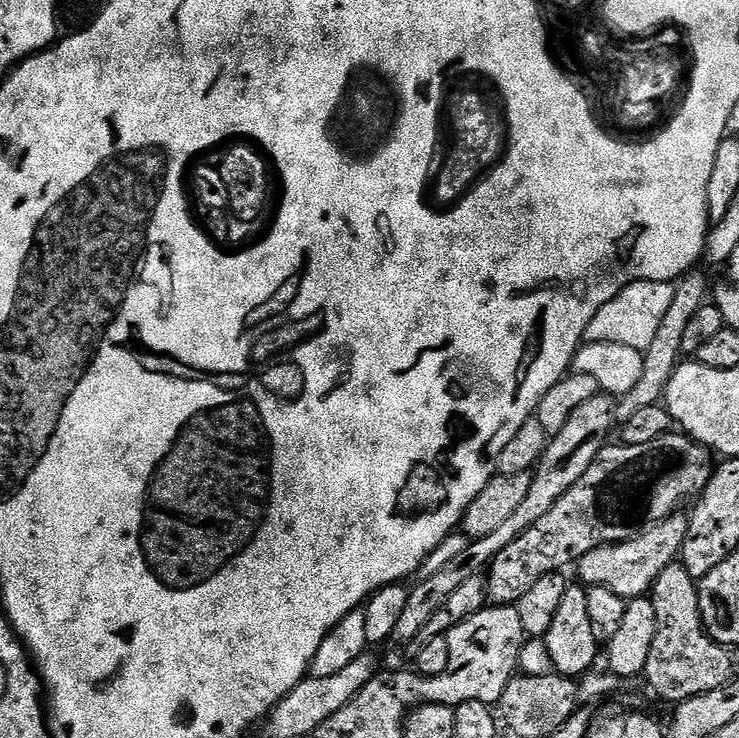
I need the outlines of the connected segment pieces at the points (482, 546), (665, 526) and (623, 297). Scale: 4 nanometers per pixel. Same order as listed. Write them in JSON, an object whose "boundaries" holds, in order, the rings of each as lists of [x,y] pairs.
{"boundaries":[[[[601,394],[578,406],[578,410],[570,414],[566,426],[562,426],[562,430],[558,430],[558,434],[547,441],[539,463],[532,472],[530,490],[527,491],[526,498],[519,503],[518,510],[515,510],[494,534],[473,539],[466,546],[466,550],[462,550],[462,554],[455,556],[451,562],[446,562],[446,566],[442,566],[438,574],[430,574],[430,578],[420,580],[410,588],[402,618],[398,618],[398,626],[394,626],[391,639],[397,640],[400,646],[408,644],[426,626],[426,622],[446,606],[450,594],[454,594],[458,586],[463,586],[468,579],[481,575],[493,558],[502,554],[502,550],[506,550],[510,542],[514,542],[514,538],[526,534],[530,526],[538,523],[550,511],[550,506],[554,506],[554,502],[558,502],[558,498],[562,498],[562,494],[566,494],[566,490],[570,490],[570,486],[574,486],[574,482],[578,482],[578,478],[582,478],[582,474],[586,474],[586,470],[594,466],[598,454],[609,443],[608,431],[611,430],[612,424],[614,425],[613,397]]],[[[677,514],[658,521],[640,535],[623,540],[621,544],[603,544],[578,561],[579,583],[588,588],[610,590],[625,602],[647,597],[656,584],[658,574],[662,574],[666,566],[677,563],[683,553],[687,533],[688,516]]],[[[634,282],[626,286],[594,318],[590,318],[590,326],[586,326],[584,340],[590,344],[598,342],[614,342],[618,346],[630,346],[639,352],[645,352],[658,335],[658,326],[662,317],[668,313],[670,302],[674,302],[675,283],[672,282]]]]}

